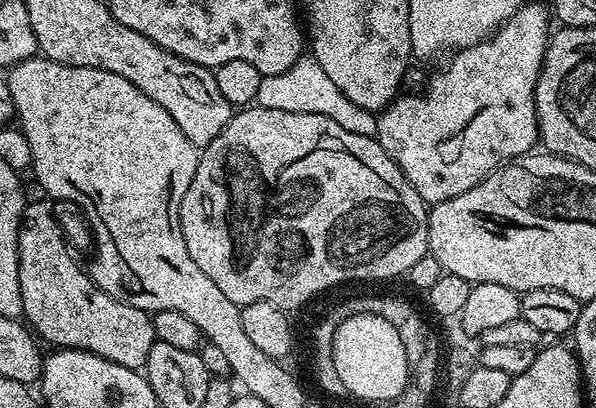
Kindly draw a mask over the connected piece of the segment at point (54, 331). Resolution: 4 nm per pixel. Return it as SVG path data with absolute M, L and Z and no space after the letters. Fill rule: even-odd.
M51 200L24 206L24 217L20 221L18 235L18 279L22 291L22 317L25 322L41 338L61 349L81 349L94 355L102 355L102 359L110 359L110 363L122 363L122 367L143 370L146 359L150 355L150 347L156 342L156 332L152 326L152 318L148 312L138 307L130 307L118 299L114 299L106 291L102 291L92 282L87 272L80 270L78 262L72 258L70 250L64 246L60 233L52 229L56 225L56 217L52 214Z

